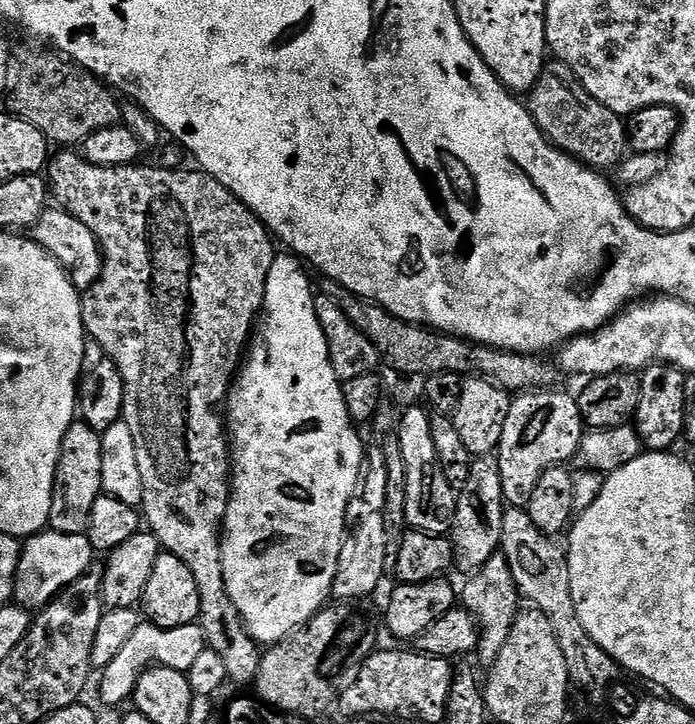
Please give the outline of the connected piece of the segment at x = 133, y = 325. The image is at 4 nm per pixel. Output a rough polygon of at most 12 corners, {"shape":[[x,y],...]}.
{"shape":[[51,157],[104,273],[142,516],[198,582],[228,680],[262,655],[226,594],[216,407],[274,255],[207,172]]}

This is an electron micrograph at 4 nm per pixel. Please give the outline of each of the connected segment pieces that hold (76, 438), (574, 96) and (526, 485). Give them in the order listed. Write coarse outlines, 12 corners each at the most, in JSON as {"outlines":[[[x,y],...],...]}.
{"outlines":[[[73,422],[62,438],[48,528],[87,533],[104,492],[100,437]],[[564,64],[547,65],[526,107],[585,168],[615,169],[625,121]],[[517,395],[498,449],[502,494],[527,509],[586,425],[575,395]]]}

